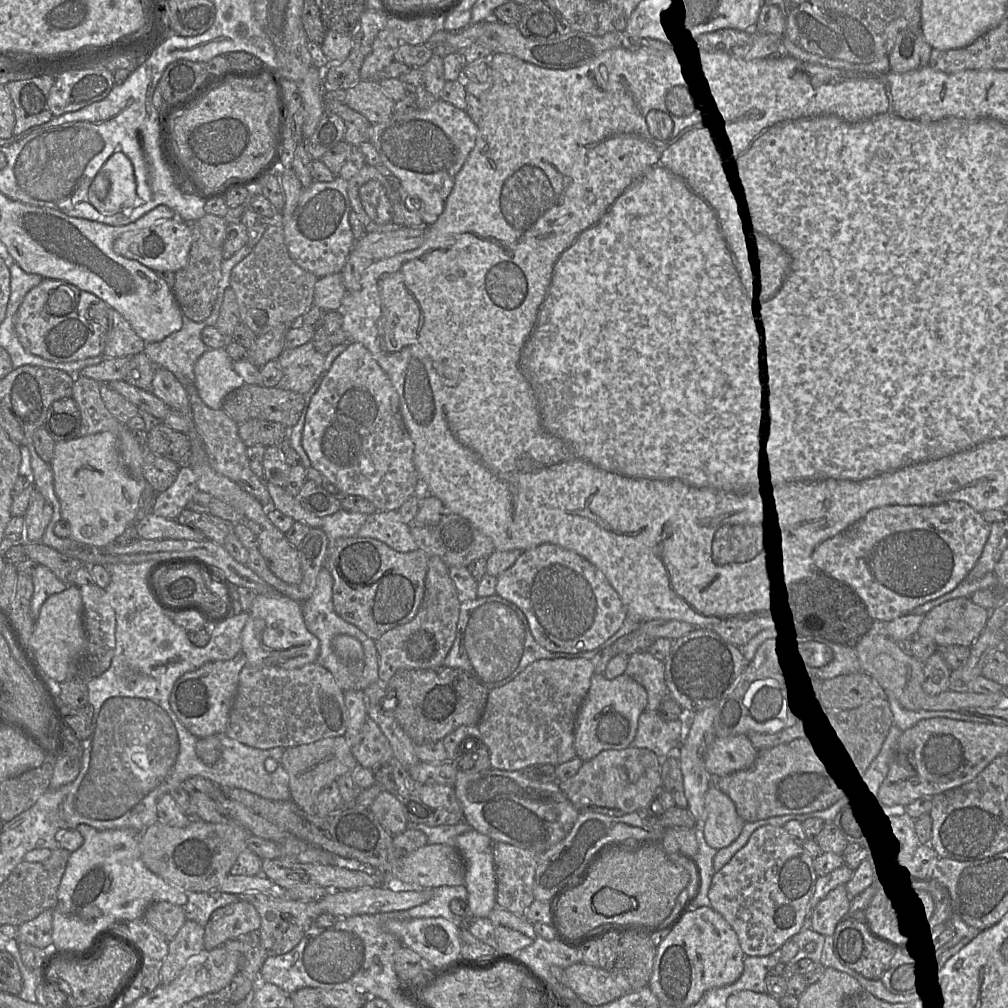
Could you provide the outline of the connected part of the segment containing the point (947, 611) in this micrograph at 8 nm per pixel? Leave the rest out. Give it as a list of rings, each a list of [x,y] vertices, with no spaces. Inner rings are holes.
[[[959,597],[935,607],[924,615],[919,637],[932,639],[939,647],[972,646],[985,629],[990,611],[970,598]]]

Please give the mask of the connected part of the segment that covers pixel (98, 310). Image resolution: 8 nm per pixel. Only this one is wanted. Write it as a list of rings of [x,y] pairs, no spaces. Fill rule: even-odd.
[[[43,279],[25,295],[14,326],[28,353],[53,362],[73,362],[103,354],[112,327],[111,309],[102,299],[68,282]]]

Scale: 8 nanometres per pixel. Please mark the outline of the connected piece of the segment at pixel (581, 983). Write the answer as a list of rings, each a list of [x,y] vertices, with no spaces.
[[[583,962],[566,968],[553,965],[550,972],[588,1005],[603,1005],[631,992],[629,982],[622,974]]]

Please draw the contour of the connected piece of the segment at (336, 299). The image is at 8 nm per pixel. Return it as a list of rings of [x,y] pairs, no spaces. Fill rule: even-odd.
[[[342,273],[318,278],[314,286],[313,305],[318,306],[325,312],[340,310],[346,293]]]

